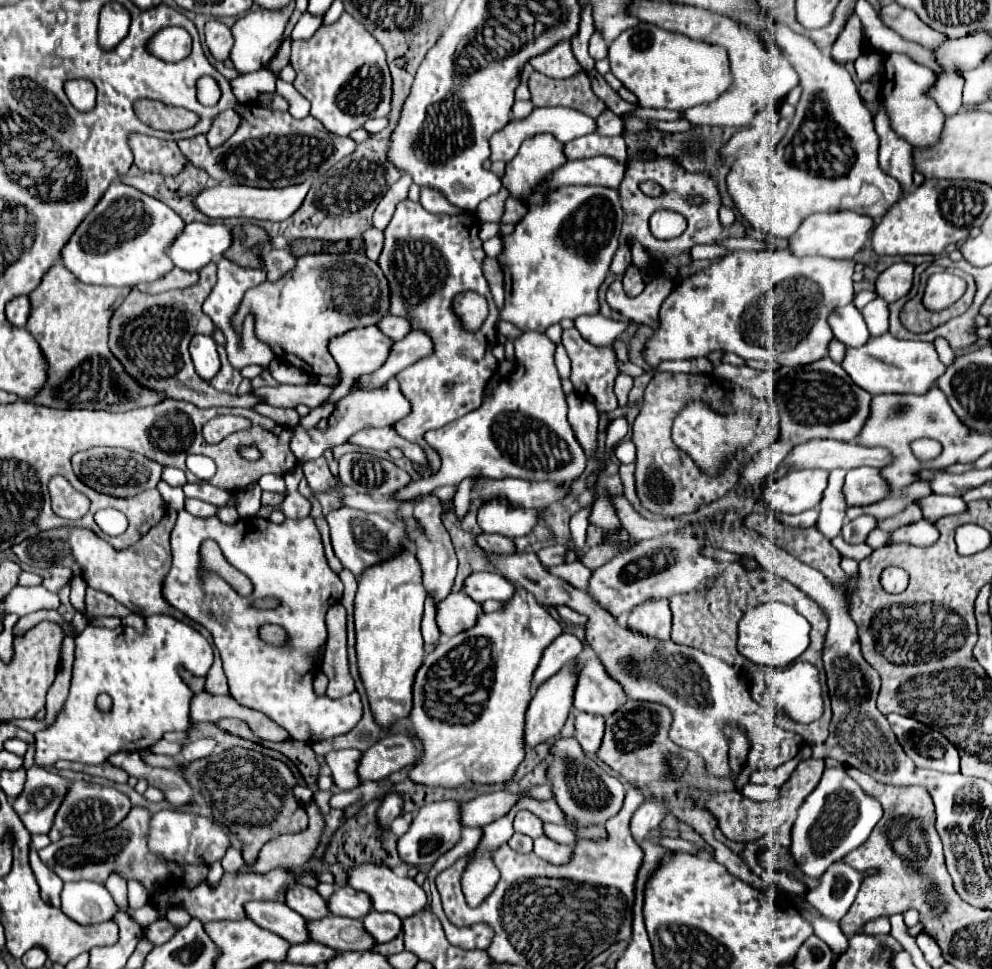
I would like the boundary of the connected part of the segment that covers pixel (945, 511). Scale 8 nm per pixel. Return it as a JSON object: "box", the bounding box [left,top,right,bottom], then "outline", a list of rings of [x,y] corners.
{"box":[918,495,966,523],"outline":[[[930,495],[918,501],[918,505],[924,511],[924,519],[928,519],[930,523],[936,523],[942,517],[954,515],[954,513],[964,513],[966,511],[966,503],[962,501],[962,497],[944,497],[944,495]]]}

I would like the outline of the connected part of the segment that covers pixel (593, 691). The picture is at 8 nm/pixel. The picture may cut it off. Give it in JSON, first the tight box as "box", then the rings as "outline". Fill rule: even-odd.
{"box":[574,647,626,715],"outline":[[[584,647],[582,655],[574,661],[574,667],[580,671],[580,679],[576,679],[574,709],[596,715],[610,715],[626,701],[622,687],[606,675],[606,669],[592,649]]]}

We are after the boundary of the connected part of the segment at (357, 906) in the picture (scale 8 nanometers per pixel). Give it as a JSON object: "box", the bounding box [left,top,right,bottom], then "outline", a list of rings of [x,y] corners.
{"box":[328,885,372,919],"outline":[[[346,885],[346,887],[338,887],[330,895],[328,909],[330,909],[332,915],[362,919],[372,909],[372,903],[370,903],[368,895],[364,895],[362,891],[356,891],[356,889]]]}

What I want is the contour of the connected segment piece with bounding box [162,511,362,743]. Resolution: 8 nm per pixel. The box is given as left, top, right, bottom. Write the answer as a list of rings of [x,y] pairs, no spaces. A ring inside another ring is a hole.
[[[180,511],[172,531],[172,567],[164,577],[162,595],[168,603],[172,603],[172,607],[180,609],[186,617],[190,617],[196,623],[204,623],[204,627],[208,629],[220,653],[232,699],[236,699],[244,707],[250,707],[254,711],[268,715],[272,721],[284,727],[292,739],[314,743],[320,739],[338,737],[352,731],[362,719],[362,701],[358,691],[338,701],[314,693],[314,677],[320,671],[318,655],[326,645],[324,615],[330,609],[330,605],[340,601],[342,581],[326,563],[320,533],[312,517],[306,517],[300,521],[286,519],[282,525],[276,525],[262,517],[252,517],[252,519],[246,519],[246,521],[240,519],[238,523],[228,525],[228,523],[222,523],[218,517],[200,519],[190,515],[188,511]],[[206,539],[216,541],[226,561],[238,571],[242,571],[254,583],[254,593],[250,597],[240,597],[220,575],[212,571],[200,573],[200,567],[202,567],[200,547]],[[264,597],[278,599],[278,607],[274,609],[254,607],[254,601]],[[264,625],[284,627],[284,631],[288,631],[288,637],[290,637],[288,643],[284,643],[284,647],[272,647],[270,643],[264,643],[260,639],[260,627]]]

